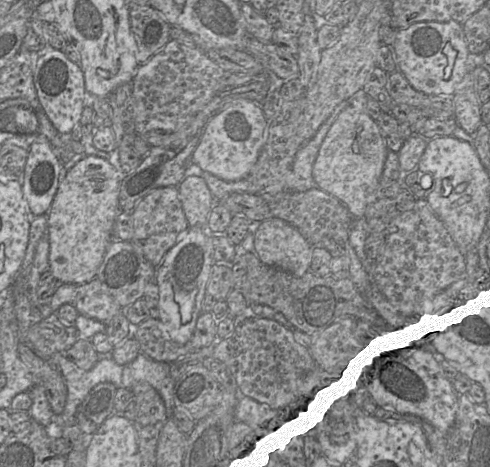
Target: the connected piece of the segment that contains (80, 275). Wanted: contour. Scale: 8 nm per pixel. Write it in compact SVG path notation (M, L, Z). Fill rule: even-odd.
M87 155L60 181L47 213L49 270L62 283L86 284L96 278L119 214L119 192L124 178L108 160Z

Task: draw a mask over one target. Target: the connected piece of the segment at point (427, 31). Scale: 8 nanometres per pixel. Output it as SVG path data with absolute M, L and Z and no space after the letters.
M418 22L399 29L392 45L398 70L417 91L428 96L454 96L465 74L472 69L472 55L463 23Z

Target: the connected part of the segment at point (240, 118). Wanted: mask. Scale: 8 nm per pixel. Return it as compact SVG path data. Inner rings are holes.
M247 99L233 101L207 124L191 156L191 163L224 181L246 178L256 163L268 133L261 105Z

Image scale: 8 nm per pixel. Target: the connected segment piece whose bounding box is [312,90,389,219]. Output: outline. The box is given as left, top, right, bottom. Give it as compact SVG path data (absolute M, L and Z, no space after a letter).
M363 90L356 92L348 100L347 107L338 115L324 138L317 158L313 164L312 176L315 187L338 199L346 206L354 219L361 219L366 207L377 190L382 176L384 163L388 154L388 148L381 135L379 126L366 112L367 95Z

